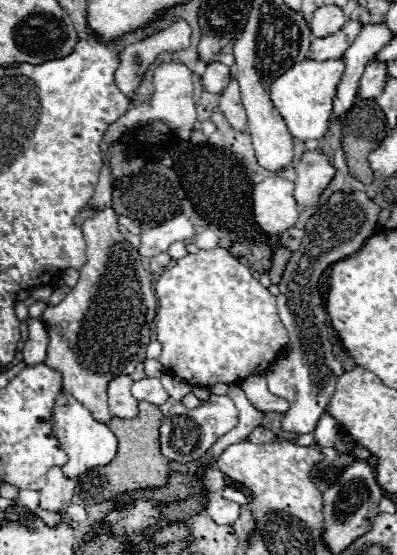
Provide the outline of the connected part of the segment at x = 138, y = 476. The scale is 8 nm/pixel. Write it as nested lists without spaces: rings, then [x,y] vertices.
[[[146,401],[140,403],[140,413],[134,419],[112,417],[108,427],[118,437],[118,453],[108,465],[92,469],[92,471],[84,473],[84,477],[76,479],[76,493],[84,505],[94,505],[94,503],[100,503],[106,499],[114,499],[128,491],[164,487],[168,483],[170,459],[166,459],[162,455],[160,439],[158,439],[158,429],[162,425],[162,419],[164,417],[162,417],[160,409]]]

